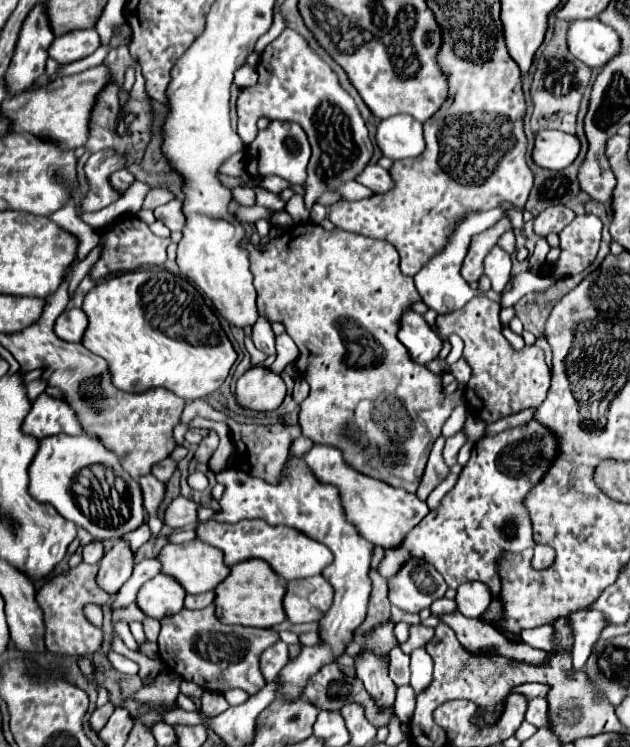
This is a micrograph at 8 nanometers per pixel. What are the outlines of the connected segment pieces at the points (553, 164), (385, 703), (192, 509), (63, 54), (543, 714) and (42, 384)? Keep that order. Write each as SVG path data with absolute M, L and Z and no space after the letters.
M539 131L535 135L533 145L533 163L551 169L561 171L569 167L579 153L579 139L575 135L563 133L563 131Z
M365 651L363 657L355 659L355 669L357 669L357 677L363 681L365 689L373 697L375 705L379 709L393 707L393 703L395 703L395 689L397 687L391 683L389 675L385 671L387 665L381 659L375 659L369 651Z
M177 497L167 507L163 523L169 525L169 527L173 527L173 529L189 527L189 525L197 523L197 509L199 509L199 503L187 499L187 497Z
M77 29L57 37L49 47L49 57L57 63L73 63L91 55L99 47L99 35L95 29Z
M533 697L527 701L525 721L535 727L547 727L547 701L545 701L545 697Z
M37 379L37 381L27 383L27 397L29 397L31 401L35 401L37 395L41 395L41 393L45 391L45 387L47 387L47 381L43 381L43 379Z

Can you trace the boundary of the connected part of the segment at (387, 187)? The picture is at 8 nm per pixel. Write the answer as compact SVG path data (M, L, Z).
M367 165L367 171L363 171L363 175L359 175L359 183L369 187L373 193L385 193L393 189L393 177L389 175L389 171L385 171L379 165Z

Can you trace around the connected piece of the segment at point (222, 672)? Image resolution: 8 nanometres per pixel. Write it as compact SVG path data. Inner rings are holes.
M205 607L199 611L183 609L167 619L161 619L159 635L159 657L165 667L177 673L185 681L193 681L207 691L225 693L233 687L247 691L249 695L257 693L265 679L259 669L261 653L279 641L275 629L257 629L257 627L239 627L225 625L215 617L215 607Z

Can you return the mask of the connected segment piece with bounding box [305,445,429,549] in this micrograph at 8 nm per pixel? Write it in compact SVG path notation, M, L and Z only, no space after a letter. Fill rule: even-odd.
M313 445L313 449L305 455L305 463L311 467L315 477L323 483L337 485L341 491L343 507L351 523L357 525L357 531L371 543L383 547L383 549L397 549L401 547L405 535L415 529L423 517L429 513L429 507L425 501L421 501L417 495L411 495L403 489L395 489L387 483L381 483L377 479L371 479L367 475L357 473L353 467L347 467L343 463L341 451L327 445Z

